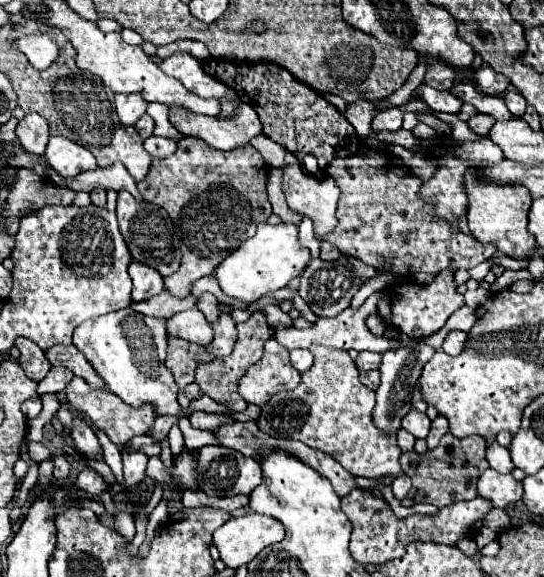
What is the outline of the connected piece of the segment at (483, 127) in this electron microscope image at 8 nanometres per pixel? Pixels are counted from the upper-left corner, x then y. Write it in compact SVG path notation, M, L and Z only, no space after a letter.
M478 113L478 115L474 115L474 117L468 121L468 127L470 127L474 133L486 137L486 135L490 133L490 127L492 127L494 123L496 123L496 119L494 119L492 115L482 115L482 113Z

